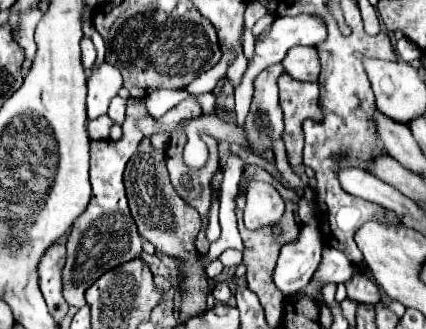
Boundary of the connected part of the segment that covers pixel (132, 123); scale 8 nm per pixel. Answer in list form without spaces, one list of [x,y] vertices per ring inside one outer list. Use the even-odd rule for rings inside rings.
[[[129,100],[127,102],[127,118],[123,122],[123,136],[119,140],[90,141],[90,183],[93,186],[87,210],[73,222],[71,234],[67,238],[67,264],[63,270],[63,296],[69,306],[81,308],[85,304],[85,290],[107,270],[129,262],[141,254],[141,236],[133,226],[133,218],[129,214],[125,186],[123,186],[123,170],[129,158],[135,154],[139,142],[143,140],[143,132],[137,128],[137,122],[149,116],[145,100]]]

